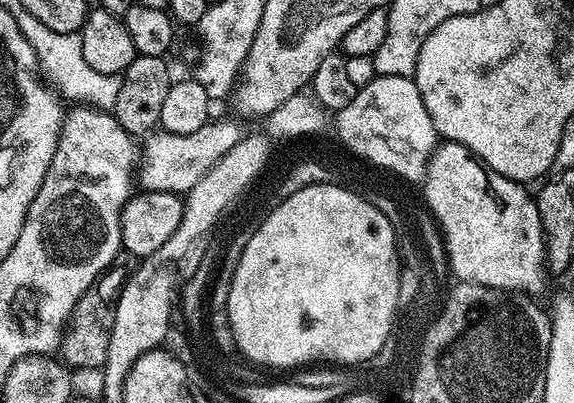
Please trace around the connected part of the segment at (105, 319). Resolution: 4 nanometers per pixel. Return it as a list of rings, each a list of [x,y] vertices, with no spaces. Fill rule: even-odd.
[[[113,265],[107,273],[97,278],[95,285],[92,285],[73,307],[72,316],[67,320],[66,329],[60,339],[58,351],[65,366],[69,368],[103,367],[106,352],[110,348],[110,332],[114,324],[116,301],[130,273],[129,267],[120,265]]]

